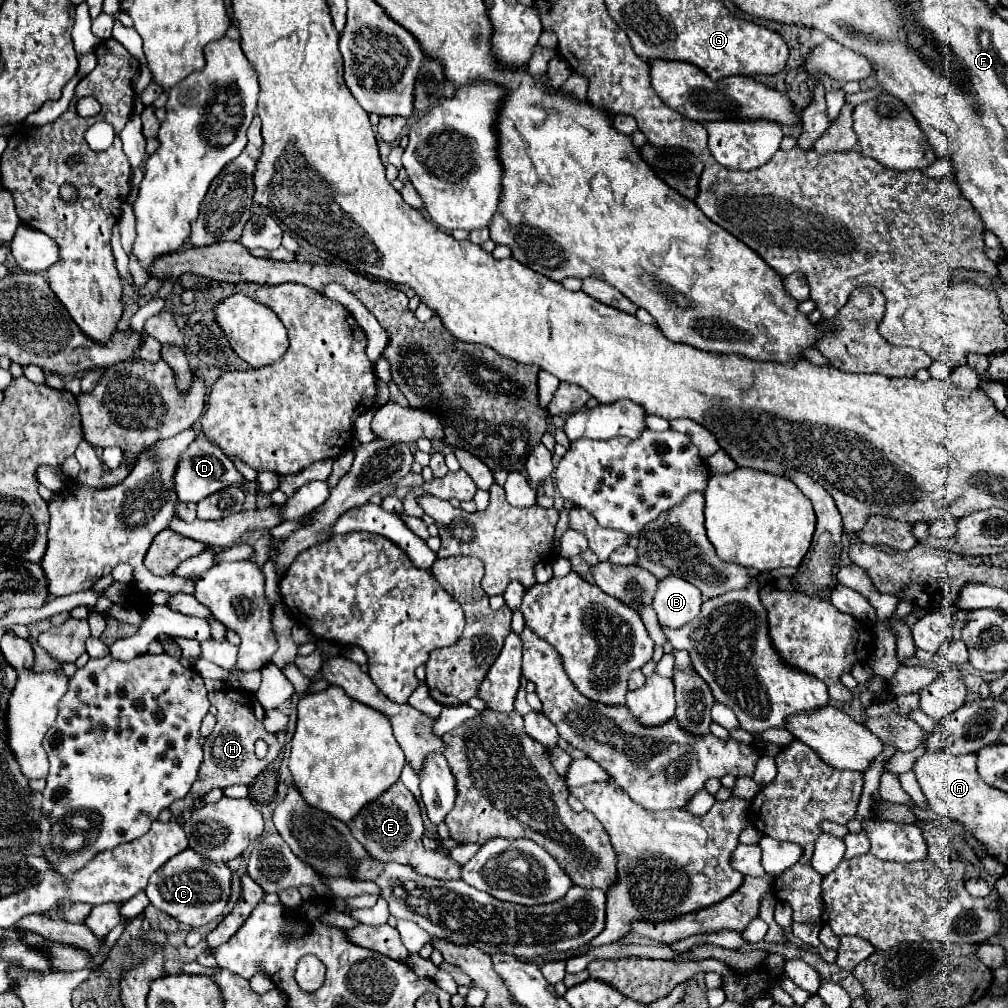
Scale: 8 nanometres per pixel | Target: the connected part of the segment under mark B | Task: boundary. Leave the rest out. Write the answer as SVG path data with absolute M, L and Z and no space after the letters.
M666 577L658 583L652 609L662 627L680 629L700 613L700 591L680 577Z

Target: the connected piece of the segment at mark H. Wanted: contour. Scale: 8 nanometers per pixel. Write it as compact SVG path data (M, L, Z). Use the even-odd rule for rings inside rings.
M220 689L214 693L208 693L210 703L216 707L216 727L214 731L206 737L204 743L204 763L198 771L198 779L192 785L188 797L184 801L172 803L168 809L174 817L180 817L182 811L192 809L194 799L204 797L210 789L226 789L228 785L250 785L254 777L268 765L272 763L278 753L280 753L280 743L276 733L270 733L264 729L264 709L254 697L254 693L248 691L238 691L238 689ZM256 739L264 739L268 743L268 755L266 759L256 759L254 755L254 743Z

